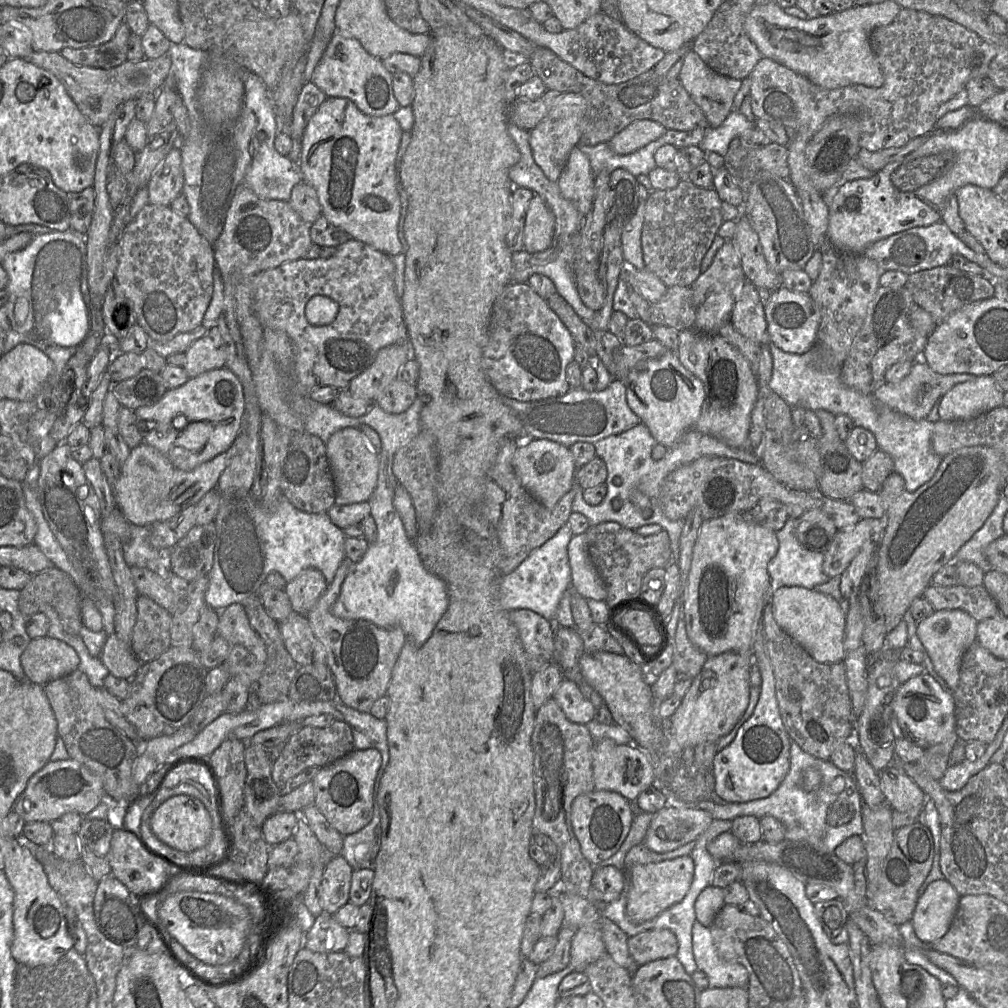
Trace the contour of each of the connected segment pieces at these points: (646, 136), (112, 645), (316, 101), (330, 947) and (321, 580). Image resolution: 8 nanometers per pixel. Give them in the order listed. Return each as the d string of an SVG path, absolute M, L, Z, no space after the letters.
M642 119L628 125L608 143L613 152L627 155L661 137L668 129L659 122Z
M116 633L108 635L101 650L100 659L109 674L126 680L131 680L142 664Z
M307 81L304 84L294 107L290 124L292 139L302 139L307 124L326 99L326 94L312 81Z
M324 911L314 918L306 934L305 947L313 952L342 952L346 948L351 930L339 924L333 915Z
M307 568L287 583L285 593L288 595L292 609L297 615L306 615L326 591L328 585L323 573L317 568Z

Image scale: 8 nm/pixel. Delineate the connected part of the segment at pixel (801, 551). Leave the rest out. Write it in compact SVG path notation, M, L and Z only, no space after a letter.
M789 517L785 525L776 532L778 551L767 566L772 590L775 587L792 586L814 589L830 579L822 570L824 553L807 550L796 538L795 519Z

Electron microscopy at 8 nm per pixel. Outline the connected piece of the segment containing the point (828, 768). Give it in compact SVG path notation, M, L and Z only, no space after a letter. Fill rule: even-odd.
M794 741L791 742L790 746L789 772L779 787L768 797L744 803L728 803L712 792L709 793L709 799L703 799L699 803L682 805L708 811L713 819L718 820L732 821L742 816L755 816L761 819L765 816L771 816L785 826L785 839L805 840L813 846L824 847L824 850L828 853L834 852L836 847L850 836L862 836L864 833L862 819L863 799L854 775L837 768L830 760L822 760L808 754ZM810 767L819 770L822 776L821 786L814 792L806 792L799 786L802 772ZM838 799L845 799L853 806L854 816L849 823L833 827L827 824L826 815L830 805Z

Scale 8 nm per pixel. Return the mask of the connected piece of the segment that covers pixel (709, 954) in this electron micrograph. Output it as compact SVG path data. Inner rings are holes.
M697 921L692 926L692 949L698 970L708 978L707 988L748 988L747 969L741 964L722 960L714 946L710 928Z

